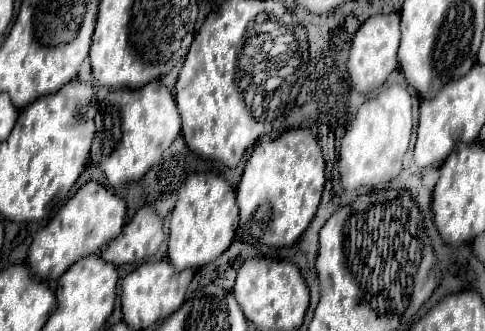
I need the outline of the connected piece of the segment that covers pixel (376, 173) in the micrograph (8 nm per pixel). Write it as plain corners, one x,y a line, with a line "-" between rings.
390,85
376,97
364,101
356,113
350,133
340,145
340,183
344,189
376,185
394,179
402,167
402,155
408,149
412,135
412,101
406,85

